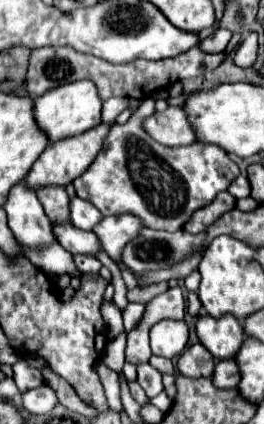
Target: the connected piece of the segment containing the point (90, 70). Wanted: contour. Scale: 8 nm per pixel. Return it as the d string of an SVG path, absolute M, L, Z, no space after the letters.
M198 46L190 48L184 54L178 54L176 58L166 58L158 62L150 60L136 60L136 62L126 62L126 64L110 64L106 60L100 60L90 54L80 54L72 48L38 48L32 50L30 54L30 64L28 64L28 74L24 82L28 80L28 92L32 96L42 96L46 90L52 90L56 86L74 82L74 80L92 80L98 86L98 92L102 100L108 100L112 96L126 96L126 98L148 98L154 94L154 90L166 88L178 80L184 78L194 78L200 76L208 70L218 68L226 60L226 52L222 54L204 54Z

